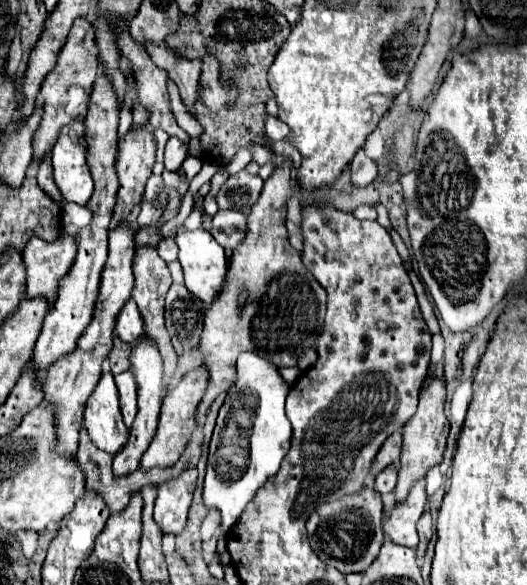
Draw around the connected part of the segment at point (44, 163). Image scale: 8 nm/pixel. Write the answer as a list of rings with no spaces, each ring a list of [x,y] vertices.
[[[46,154],[46,156],[40,158],[38,184],[40,184],[40,188],[42,188],[48,196],[52,196],[54,200],[62,202],[62,196],[58,194],[58,188],[54,186],[54,178],[52,178],[52,160],[50,160],[50,154]]]

